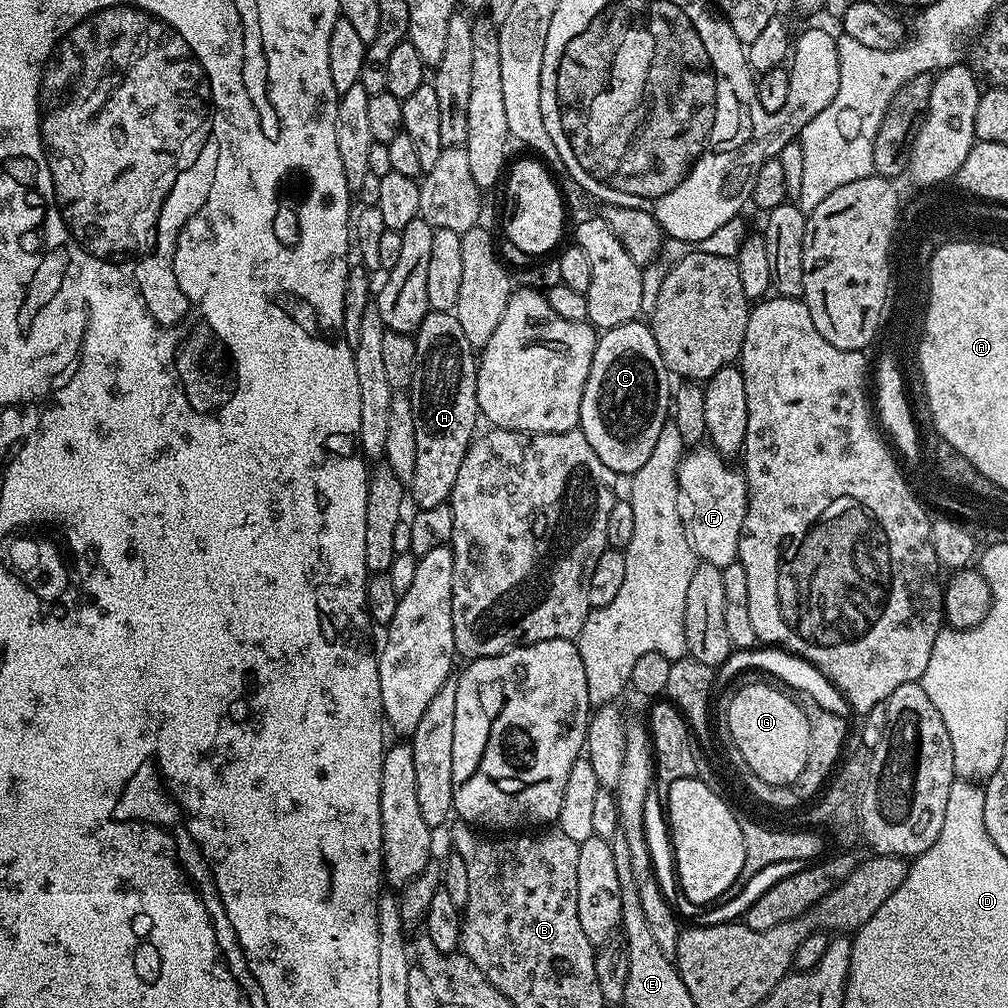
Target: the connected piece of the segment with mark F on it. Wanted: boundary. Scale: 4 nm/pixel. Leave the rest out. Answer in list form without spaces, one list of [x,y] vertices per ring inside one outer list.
[[[696,446],[685,455],[680,462],[680,469],[676,475],[678,486],[678,514],[685,517],[684,531],[688,534],[688,541],[696,551],[697,561],[713,564],[725,568],[738,560],[738,538],[742,534],[742,522],[746,518],[748,505],[748,483],[743,471],[736,468],[735,463],[729,462],[711,446]]]

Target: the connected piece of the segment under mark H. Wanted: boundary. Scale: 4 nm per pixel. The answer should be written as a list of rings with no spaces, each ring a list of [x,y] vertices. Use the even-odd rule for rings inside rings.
[[[428,311],[426,318],[422,318],[419,328],[416,329],[414,339],[416,361],[410,399],[414,410],[414,442],[418,445],[418,455],[410,481],[410,500],[411,503],[412,500],[416,503],[417,509],[422,509],[449,503],[454,481],[458,478],[458,470],[462,466],[462,458],[466,458],[466,450],[472,445],[474,433],[477,431],[476,420],[478,421],[480,416],[476,393],[478,356],[472,344],[466,342],[466,334],[452,312]]]

